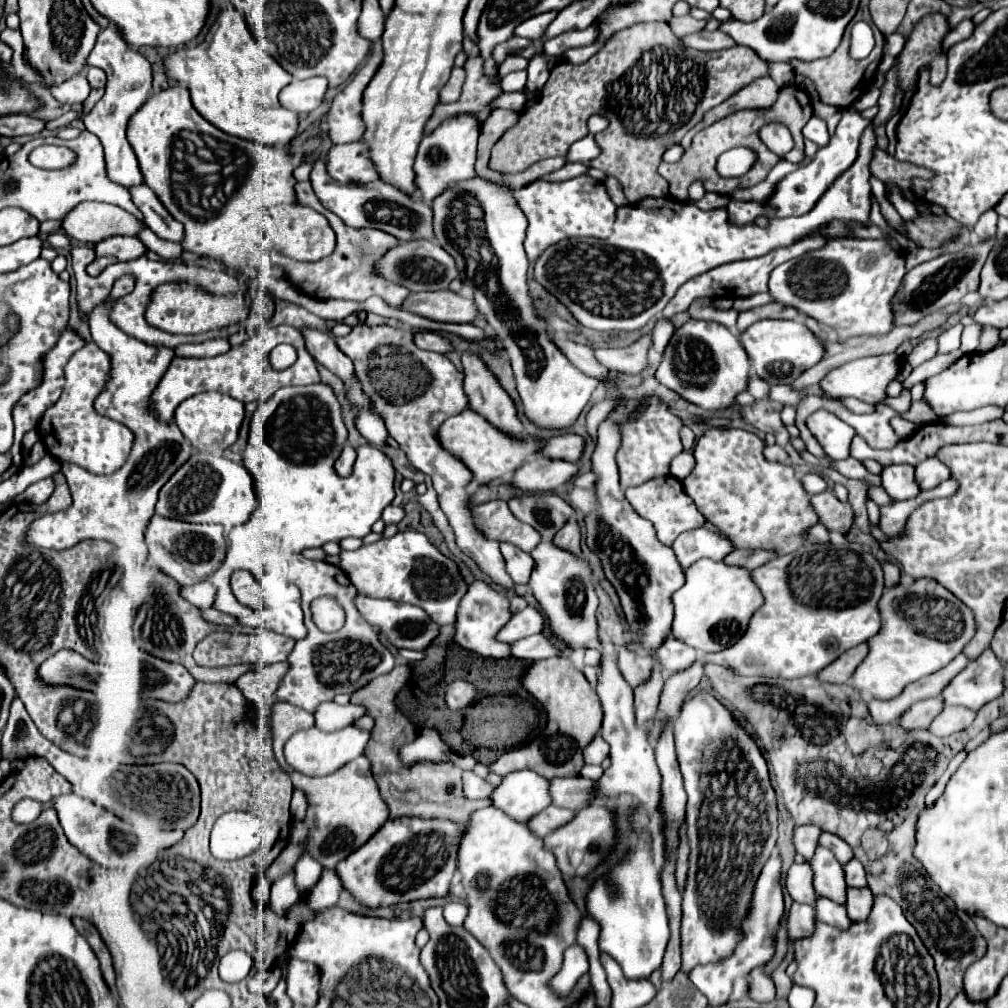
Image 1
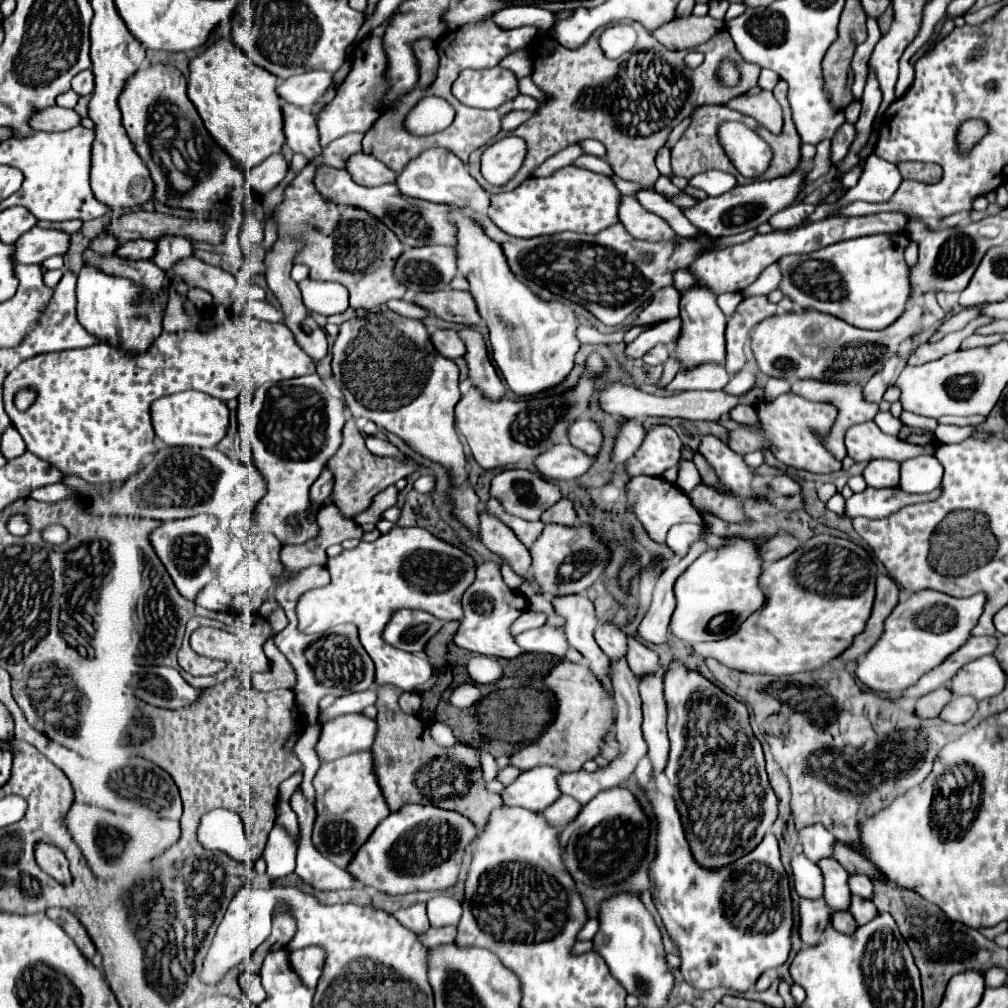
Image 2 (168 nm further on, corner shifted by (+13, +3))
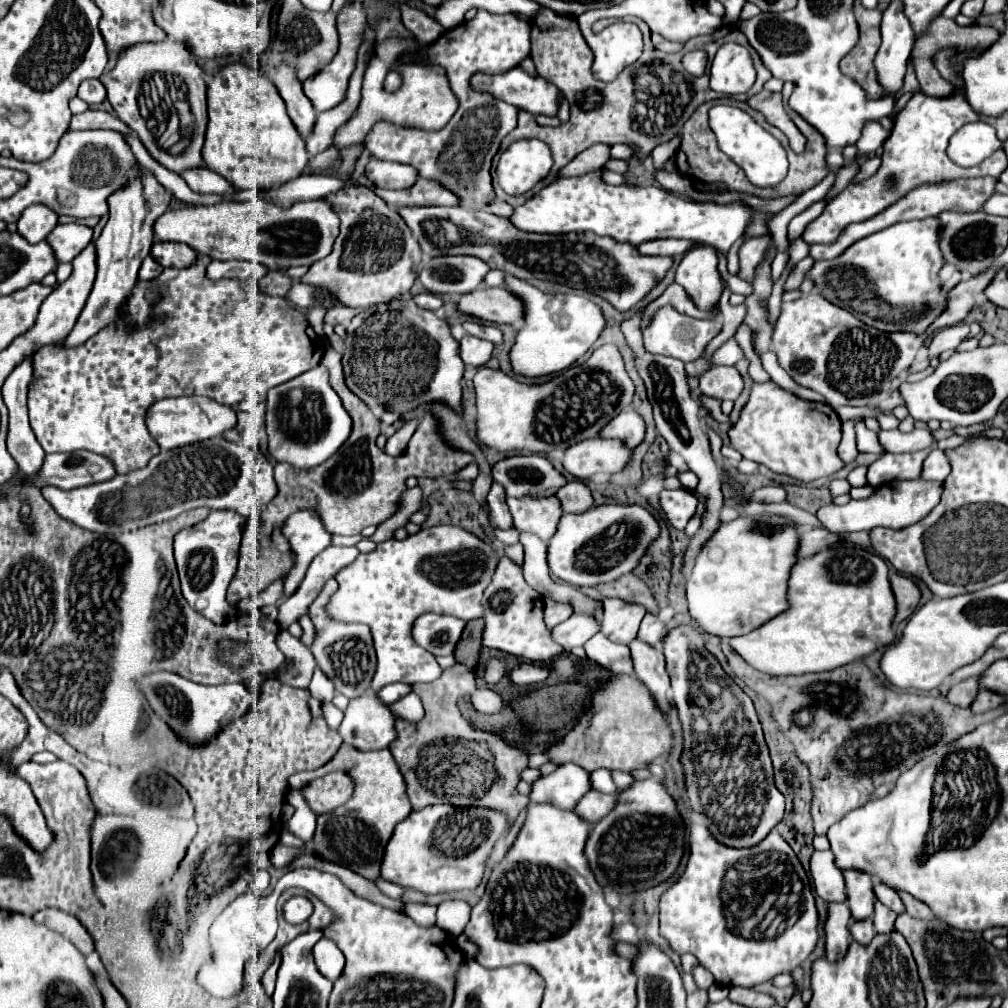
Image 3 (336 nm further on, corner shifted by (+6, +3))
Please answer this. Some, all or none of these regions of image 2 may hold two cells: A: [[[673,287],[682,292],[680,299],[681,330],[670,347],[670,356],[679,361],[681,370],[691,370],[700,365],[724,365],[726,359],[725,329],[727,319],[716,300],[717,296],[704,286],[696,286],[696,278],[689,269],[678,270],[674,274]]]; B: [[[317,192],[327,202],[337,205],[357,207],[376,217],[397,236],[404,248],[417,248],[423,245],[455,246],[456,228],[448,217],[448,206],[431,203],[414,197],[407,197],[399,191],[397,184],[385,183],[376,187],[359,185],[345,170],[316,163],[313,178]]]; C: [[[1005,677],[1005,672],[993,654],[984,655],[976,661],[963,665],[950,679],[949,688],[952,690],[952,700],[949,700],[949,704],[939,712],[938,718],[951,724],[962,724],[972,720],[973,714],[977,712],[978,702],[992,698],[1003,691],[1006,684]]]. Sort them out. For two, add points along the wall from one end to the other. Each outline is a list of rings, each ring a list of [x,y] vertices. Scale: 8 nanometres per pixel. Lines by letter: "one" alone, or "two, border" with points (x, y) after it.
A: one
B: one
C: two, border (952, 696), (970, 695), (977, 702)

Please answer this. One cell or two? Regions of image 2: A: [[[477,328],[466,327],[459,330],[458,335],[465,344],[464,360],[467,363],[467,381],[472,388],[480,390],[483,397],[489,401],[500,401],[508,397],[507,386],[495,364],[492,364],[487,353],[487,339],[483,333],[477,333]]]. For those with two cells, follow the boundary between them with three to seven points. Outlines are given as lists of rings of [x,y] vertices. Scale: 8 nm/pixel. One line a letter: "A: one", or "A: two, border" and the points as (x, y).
A: one

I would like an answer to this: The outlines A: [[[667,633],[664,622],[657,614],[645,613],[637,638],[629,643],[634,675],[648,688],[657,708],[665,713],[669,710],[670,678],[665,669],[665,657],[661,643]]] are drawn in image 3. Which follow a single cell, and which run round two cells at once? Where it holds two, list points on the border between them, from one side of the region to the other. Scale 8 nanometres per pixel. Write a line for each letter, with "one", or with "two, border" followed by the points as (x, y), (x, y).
A: two, border (637, 638), (649, 644), (660, 645)

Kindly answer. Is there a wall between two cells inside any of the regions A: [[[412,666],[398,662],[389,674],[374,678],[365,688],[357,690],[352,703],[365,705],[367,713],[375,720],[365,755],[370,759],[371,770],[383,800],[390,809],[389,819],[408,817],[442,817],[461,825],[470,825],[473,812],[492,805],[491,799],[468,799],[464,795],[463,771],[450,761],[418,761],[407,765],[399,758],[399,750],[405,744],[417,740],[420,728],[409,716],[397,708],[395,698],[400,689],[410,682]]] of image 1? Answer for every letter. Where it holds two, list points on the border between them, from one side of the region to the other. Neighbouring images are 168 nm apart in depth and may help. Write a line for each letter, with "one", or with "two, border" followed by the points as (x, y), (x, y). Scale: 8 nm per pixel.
A: one

